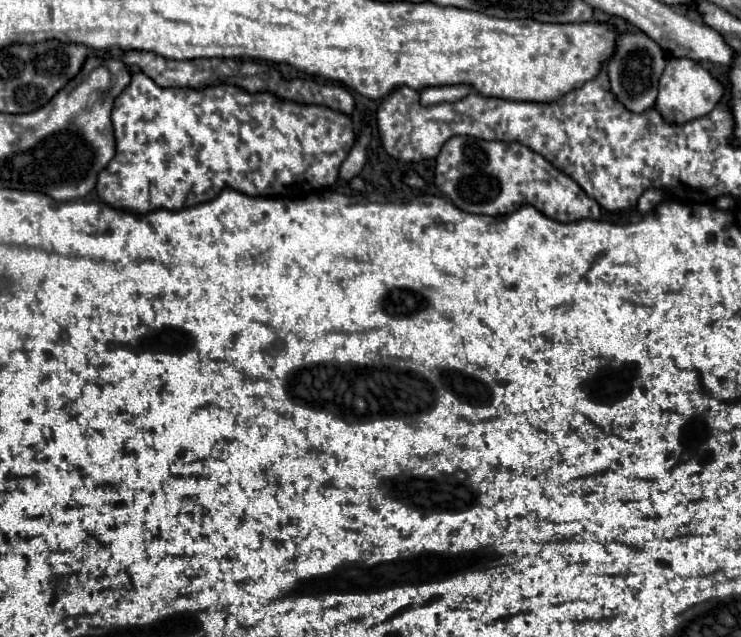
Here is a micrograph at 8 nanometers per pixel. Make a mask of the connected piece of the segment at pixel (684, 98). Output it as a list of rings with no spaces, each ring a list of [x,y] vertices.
[[[669,59],[661,81],[659,81],[659,95],[655,107],[663,117],[671,123],[687,123],[691,119],[707,115],[723,97],[725,87],[707,71],[701,67],[701,63],[691,59]]]

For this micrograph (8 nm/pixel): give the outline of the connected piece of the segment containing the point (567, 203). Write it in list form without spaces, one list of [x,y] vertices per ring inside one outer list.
[[[451,137],[435,159],[435,187],[467,213],[507,215],[521,205],[533,205],[543,215],[571,223],[579,219],[599,219],[601,207],[565,173],[521,143],[485,141],[475,137]]]

